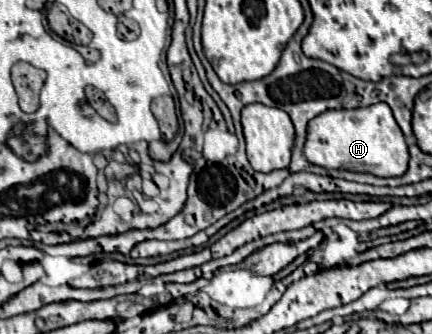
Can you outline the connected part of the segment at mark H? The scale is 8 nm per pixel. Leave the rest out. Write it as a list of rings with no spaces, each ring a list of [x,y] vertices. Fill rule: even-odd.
[[[385,102],[355,108],[355,110],[327,110],[309,122],[307,142],[303,150],[311,164],[323,168],[341,168],[349,172],[367,172],[379,178],[403,176],[409,164],[409,150],[391,108]]]

